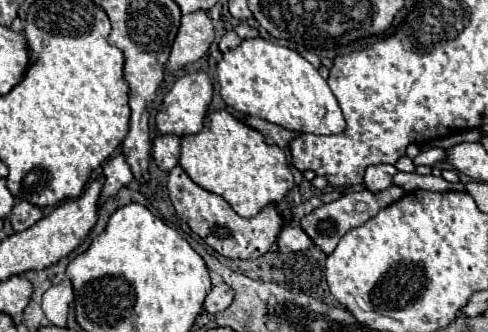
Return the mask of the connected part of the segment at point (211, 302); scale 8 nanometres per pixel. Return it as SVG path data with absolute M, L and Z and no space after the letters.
M219 284L219 286L215 286L215 288L207 294L203 306L205 306L205 310L207 310L209 314L219 314L219 312L223 312L225 308L229 308L231 302L233 302L233 288L231 288L231 286L225 286L225 284Z

